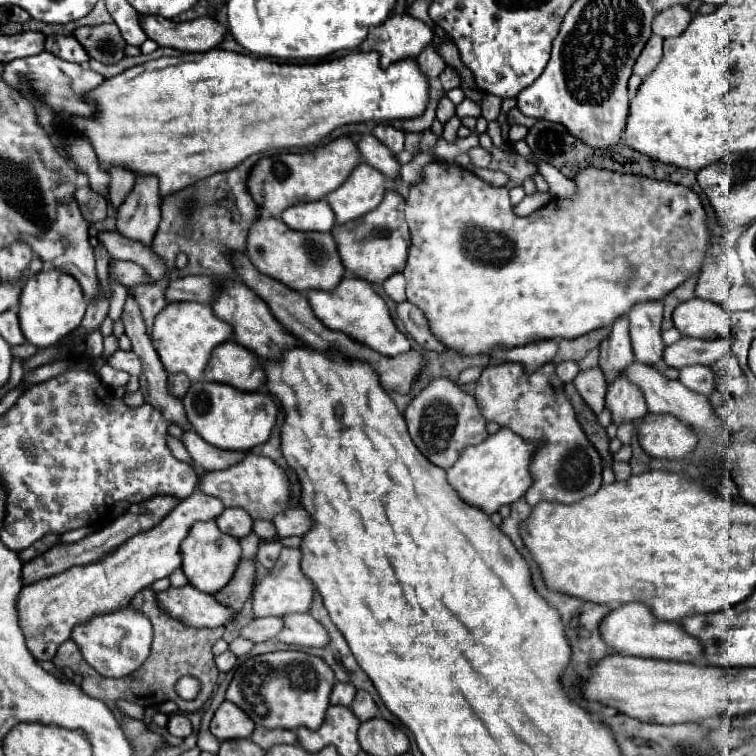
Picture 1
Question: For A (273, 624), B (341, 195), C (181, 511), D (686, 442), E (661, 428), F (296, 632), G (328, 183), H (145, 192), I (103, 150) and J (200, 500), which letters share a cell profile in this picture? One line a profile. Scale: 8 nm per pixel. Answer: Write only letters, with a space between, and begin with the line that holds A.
A
B
C J
D E
F
G
H
I

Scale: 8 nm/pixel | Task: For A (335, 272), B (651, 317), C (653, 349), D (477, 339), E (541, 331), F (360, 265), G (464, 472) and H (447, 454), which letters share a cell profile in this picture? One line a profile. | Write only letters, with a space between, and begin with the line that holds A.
A
B C
D E
F
G
H

